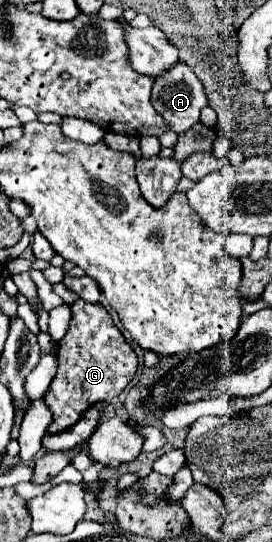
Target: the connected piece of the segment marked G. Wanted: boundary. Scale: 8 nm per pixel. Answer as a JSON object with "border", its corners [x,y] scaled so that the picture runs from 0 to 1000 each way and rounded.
{"border":[[[283,552],[261,563],[261,596],[246,618],[217,629],[217,685],[165,725],[165,740],[195,762],[180,803],[276,784],[327,747],[423,736],[504,685],[504,655],[423,603],[408,581],[371,559]]]}

